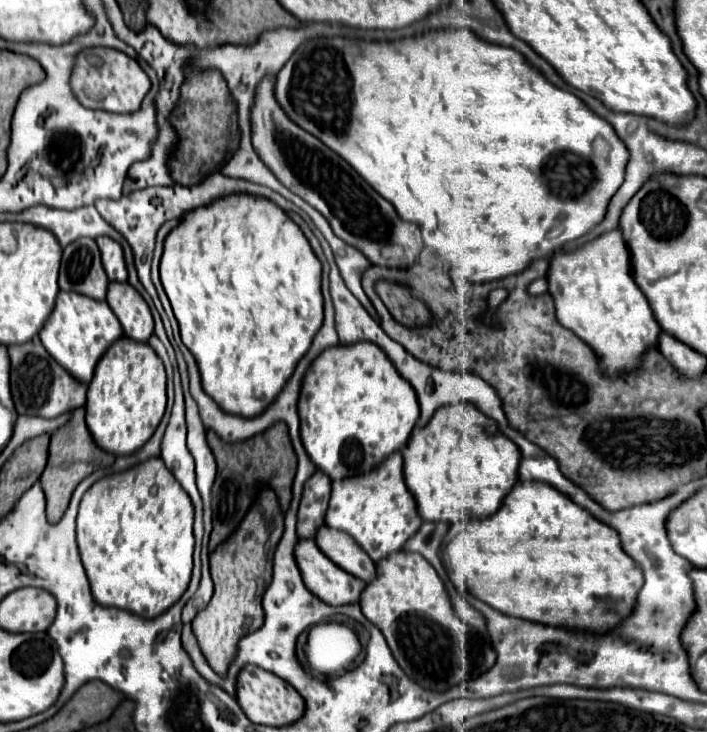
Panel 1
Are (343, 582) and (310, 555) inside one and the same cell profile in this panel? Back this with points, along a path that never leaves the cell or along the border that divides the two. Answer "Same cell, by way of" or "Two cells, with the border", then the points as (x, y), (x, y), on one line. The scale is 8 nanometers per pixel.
Same cell, by way of (326, 566)

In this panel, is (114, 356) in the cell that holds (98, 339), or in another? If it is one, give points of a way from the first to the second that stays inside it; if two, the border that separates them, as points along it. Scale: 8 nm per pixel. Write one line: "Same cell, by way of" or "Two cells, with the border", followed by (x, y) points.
Two cells, with the border (88, 385), (91, 379), (93, 379), (95, 367), (103, 358), (105, 351), (116, 340), (119, 341), (124, 336)

